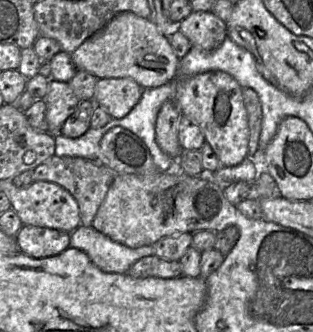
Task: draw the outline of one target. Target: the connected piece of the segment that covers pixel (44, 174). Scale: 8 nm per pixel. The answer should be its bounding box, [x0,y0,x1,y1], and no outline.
[32,155,116,226]

